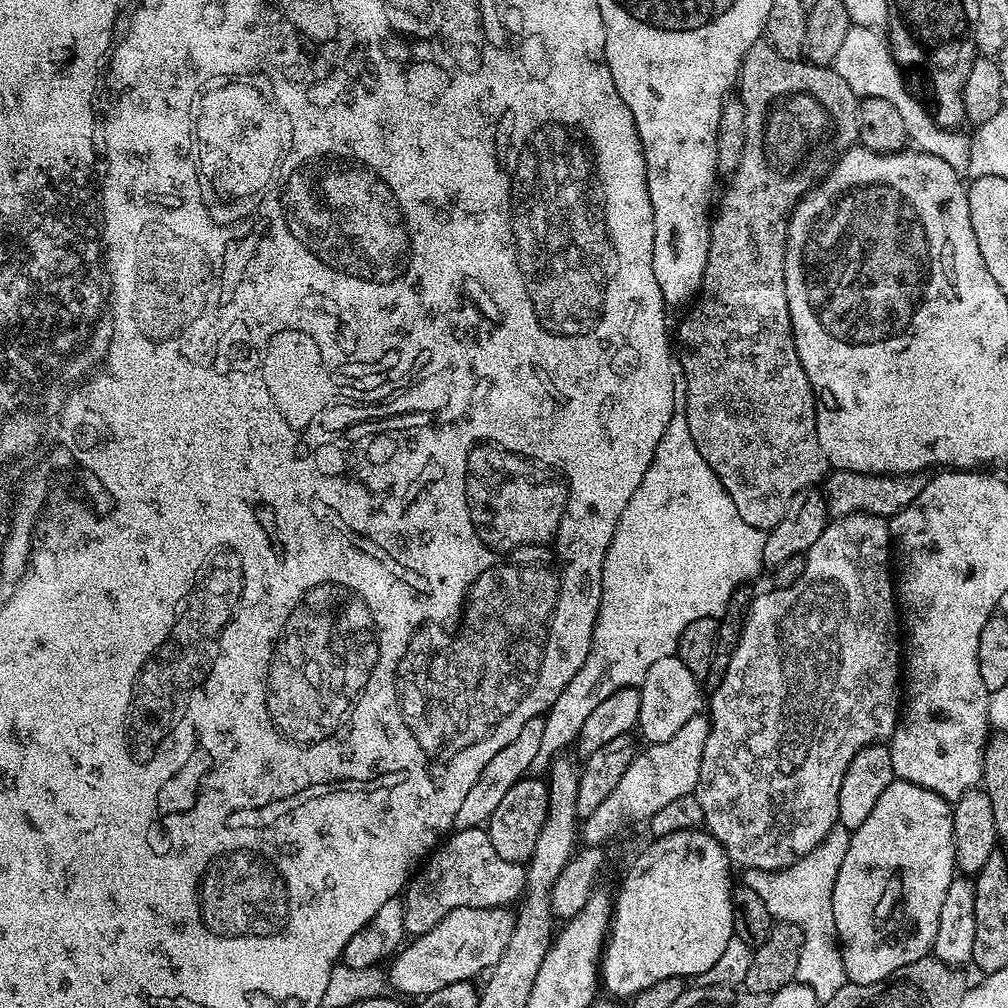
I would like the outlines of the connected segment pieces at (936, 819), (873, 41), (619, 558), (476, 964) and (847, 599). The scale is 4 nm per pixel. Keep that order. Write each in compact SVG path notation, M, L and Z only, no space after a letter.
M893 779L886 790L878 798L874 810L866 817L866 822L858 826L852 832L850 846L842 858L842 866L838 866L838 878L834 878L834 894L832 905L834 906L834 926L836 938L840 942L840 953L848 980L854 984L873 984L882 982L894 970L902 970L902 966L910 966L910 962L918 962L924 956L929 955L934 942L934 934L938 934L938 914L942 914L942 902L946 898L946 890L950 890L950 882L954 879L956 866L956 847L954 846L954 826L952 825L952 804L945 800L934 790L926 790L917 784L911 784L905 780Z
M852 24L846 30L846 39L830 67L836 71L838 78L842 78L842 82L846 82L846 86L853 88L857 94L886 98L886 102L890 102L890 106L898 110L902 123L906 126L911 147L915 151L934 154L934 158L942 158L942 162L946 162L956 172L967 173L970 166L969 137L963 136L963 131L960 130L940 128L927 107L912 97L912 92L904 81L905 73L893 58L892 49L888 47L885 35L879 29Z
M677 410L670 418L670 426L666 428L666 434L662 436L662 442L658 444L658 450L654 454L654 462L650 466L646 478L642 478L638 490L634 490L634 495L630 498L630 502L626 502L626 510L622 510L622 518L618 518L618 526L614 530L614 538L606 550L606 558L602 566L602 598L598 606L598 618L594 622L590 654L586 654L586 662L582 662L582 670L578 670L578 674L574 674L574 678L570 678L570 686L566 686L566 690L562 690L560 697L554 701L546 713L544 729L542 730L542 743L539 744L538 754L534 757L534 762L532 763L531 775L533 777L543 777L553 760L557 756L567 753L569 751L568 747L571 744L573 747L579 741L580 731L586 723L586 718L590 718L590 714L594 714L594 709L600 703L606 702L606 698L610 698L610 694L614 694L623 688L639 688L641 682L646 678L647 672L650 671L650 666L654 666L654 662L658 662L661 658L666 658L667 656L677 655L680 639L682 638L682 630L686 630L686 626L690 626L690 622L698 622L698 618L723 617L734 590L741 587L745 582L752 582L748 580L754 579L759 574L760 568L763 569L765 567L765 536L756 536L756 531L752 532L755 528L754 526L744 528L744 524L740 524L741 518L742 514L738 514L738 506L734 506L730 494L726 494L718 474L714 474L714 470L710 470L706 458L702 458L702 454L698 454L698 446L694 446L694 438L690 438L690 426L687 425L686 414L682 410Z
M459 908L450 910L442 922L438 922L426 934L409 939L401 947L391 961L386 976L400 992L406 992L411 998L423 998L434 994L434 990L442 990L442 986L450 986L454 982L463 980L475 981L476 976L483 977L502 958L502 953L510 943L510 936L514 934L516 912L507 908Z
M864 512L835 519L804 556L804 573L800 581L789 588L773 587L771 591L761 596L760 593L753 595L744 629L734 640L730 666L726 666L720 685L711 689L712 712L708 737L702 752L700 781L696 783L694 793L702 806L707 831L724 847L729 861L736 866L741 864L744 870L757 868L763 872L789 868L794 861L810 854L810 850L817 848L826 834L837 827L838 790L842 790L842 778L846 778L846 770L854 754L871 744L891 741L896 722L902 715L902 624L894 599L894 576L890 571L889 521L882 516L867 516Z

